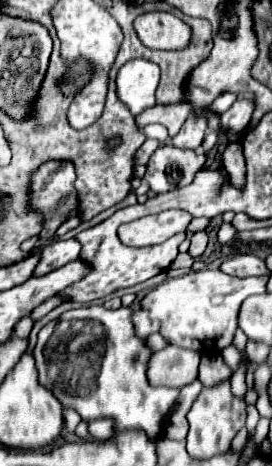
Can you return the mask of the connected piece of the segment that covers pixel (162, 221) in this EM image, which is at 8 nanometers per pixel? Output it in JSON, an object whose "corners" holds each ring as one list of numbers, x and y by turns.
{"corners":[[163,211,157,215,131,221,127,225,121,225,119,239,125,245,133,245,133,247,163,243,175,233,187,231,189,221,191,221,191,213,187,211]]}

